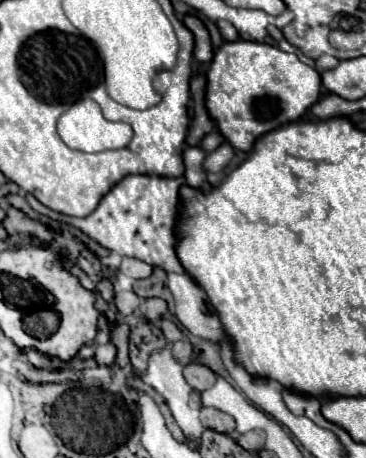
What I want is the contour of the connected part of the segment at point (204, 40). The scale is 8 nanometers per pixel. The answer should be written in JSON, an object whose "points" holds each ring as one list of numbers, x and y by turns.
{"points":[[185,16,183,24,191,30,191,34,195,36,195,60,201,64,211,62,213,58,213,46,209,40,209,32,207,28,201,24,201,20,197,20,195,16]]}

